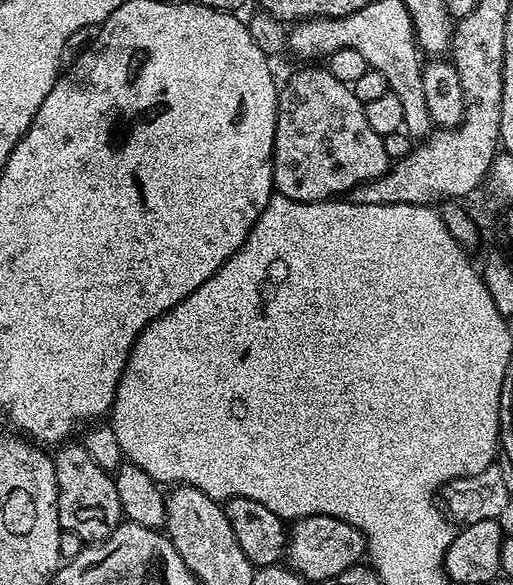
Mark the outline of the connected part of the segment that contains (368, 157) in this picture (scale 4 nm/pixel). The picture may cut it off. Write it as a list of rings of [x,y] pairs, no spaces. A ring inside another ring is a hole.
[[[309,64],[306,70],[297,70],[290,76],[286,82],[280,83],[277,91],[277,119],[275,120],[275,144],[273,145],[273,188],[276,193],[281,194],[284,198],[290,198],[296,202],[328,202],[336,199],[338,196],[348,195],[349,191],[354,190],[356,186],[363,182],[370,182],[376,178],[381,178],[389,170],[391,159],[384,148],[383,135],[375,132],[371,124],[367,124],[365,115],[365,103],[360,102],[352,89],[346,83],[335,80],[327,68],[319,67],[317,64]]]

